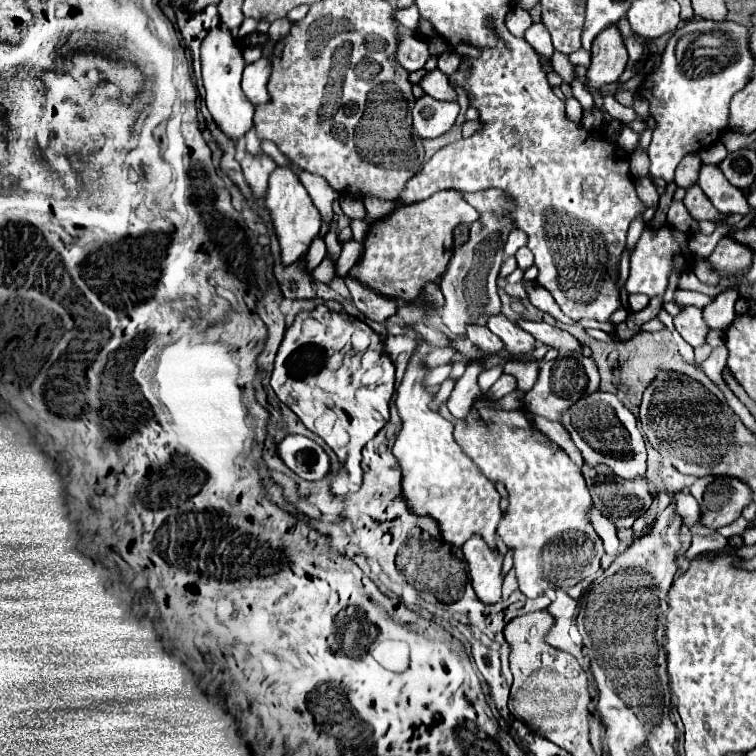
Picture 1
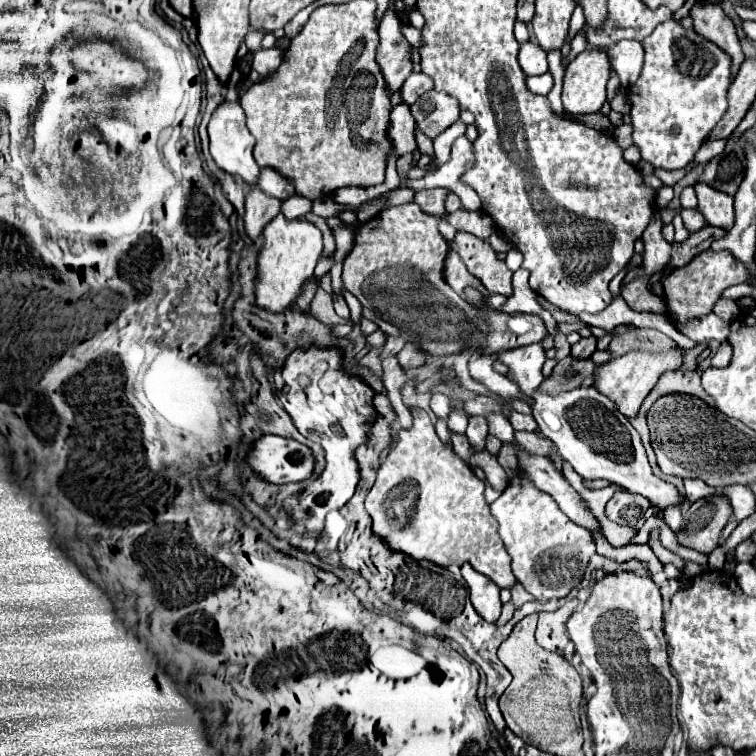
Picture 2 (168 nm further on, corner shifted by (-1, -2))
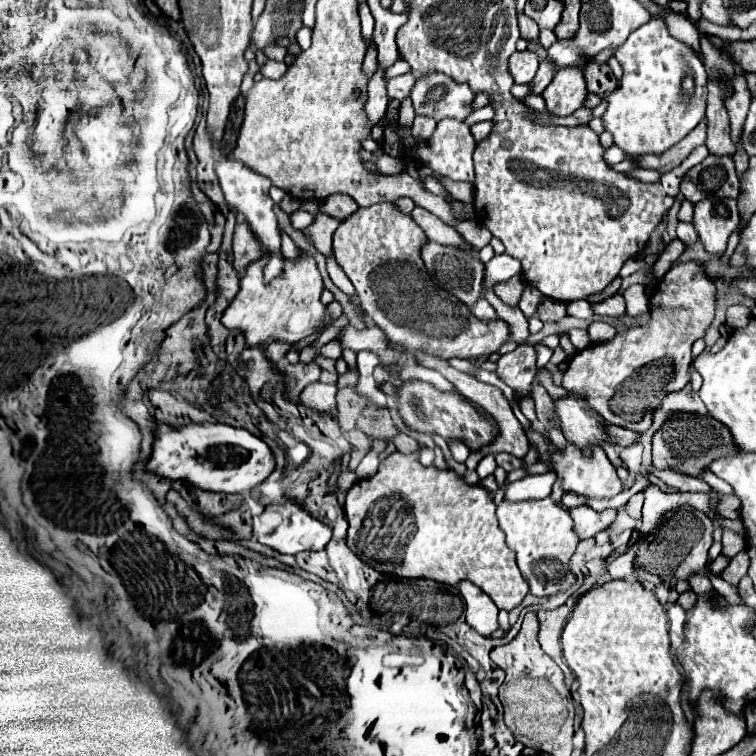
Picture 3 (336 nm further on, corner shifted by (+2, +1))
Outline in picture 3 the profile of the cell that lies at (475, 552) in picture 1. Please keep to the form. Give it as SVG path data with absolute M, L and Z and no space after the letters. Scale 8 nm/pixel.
M461 580L459 582L459 592L465 598L467 604L467 622L483 636L491 636L497 628L497 614L499 608L495 606L495 602L473 582L469 580Z

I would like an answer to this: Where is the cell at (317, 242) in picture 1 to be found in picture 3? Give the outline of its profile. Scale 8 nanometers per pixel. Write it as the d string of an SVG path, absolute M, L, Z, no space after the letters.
M272 342L265 348L265 353L267 354L267 357L269 358L269 360L271 360L271 362L277 364L277 362L279 362L286 356L290 348L291 345L288 345L287 343L276 342L276 345L274 345L274 342Z

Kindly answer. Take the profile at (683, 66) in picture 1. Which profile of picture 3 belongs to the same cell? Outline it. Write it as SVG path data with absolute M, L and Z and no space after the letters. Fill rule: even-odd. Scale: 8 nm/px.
M651 18L651 22L637 28L627 42L615 50L615 56L623 66L623 78L619 88L607 98L609 106L603 120L615 144L629 156L663 154L705 118L705 66L695 48L669 34L663 20ZM687 78L693 80L693 86L685 88Z

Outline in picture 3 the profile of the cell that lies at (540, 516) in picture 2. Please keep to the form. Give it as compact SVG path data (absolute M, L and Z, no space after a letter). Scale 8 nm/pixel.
M549 496L543 500L521 500L521 502L503 500L497 506L497 518L501 530L507 536L507 546L515 552L517 566L523 578L527 580L531 592L519 606L509 612L509 623L512 626L518 620L523 608L543 604L548 600L547 597L537 596L553 596L569 590L575 584L577 576L569 570L569 560L577 550L579 536L575 532L569 512L561 510Z

